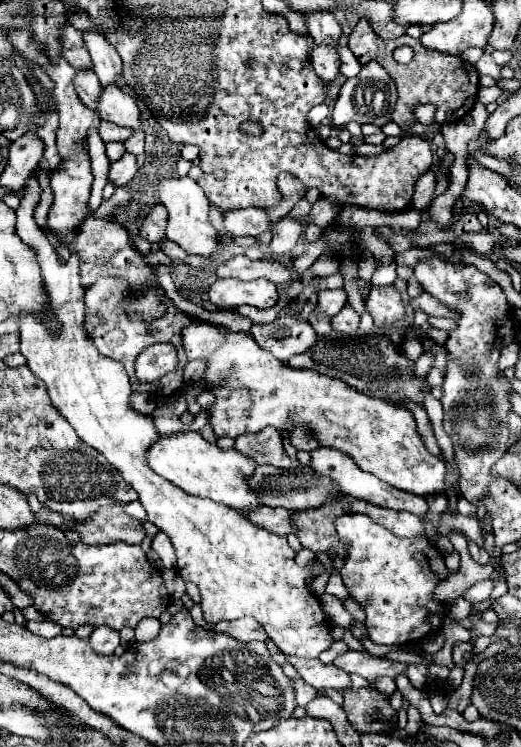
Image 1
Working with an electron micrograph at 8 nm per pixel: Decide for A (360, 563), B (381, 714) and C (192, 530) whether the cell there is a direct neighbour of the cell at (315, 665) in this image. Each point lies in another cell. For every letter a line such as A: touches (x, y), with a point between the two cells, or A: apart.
A: apart
B: touches (351, 684)
C: touches (301, 657)

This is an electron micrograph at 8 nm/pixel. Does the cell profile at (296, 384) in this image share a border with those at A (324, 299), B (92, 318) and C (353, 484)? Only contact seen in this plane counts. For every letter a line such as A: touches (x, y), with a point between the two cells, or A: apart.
A: apart
B: touches (182, 328)
C: touches (371, 472)

